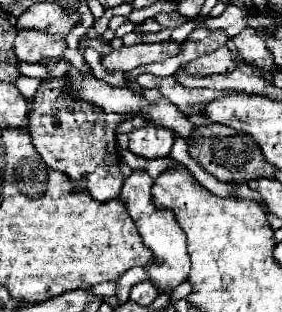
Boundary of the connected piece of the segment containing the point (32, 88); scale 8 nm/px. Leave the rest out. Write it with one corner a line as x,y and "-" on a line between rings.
20,76
20,80
16,82
16,88
20,90
20,94
24,98
32,98
36,94
36,88
38,88
40,80
38,78
28,78
28,76

